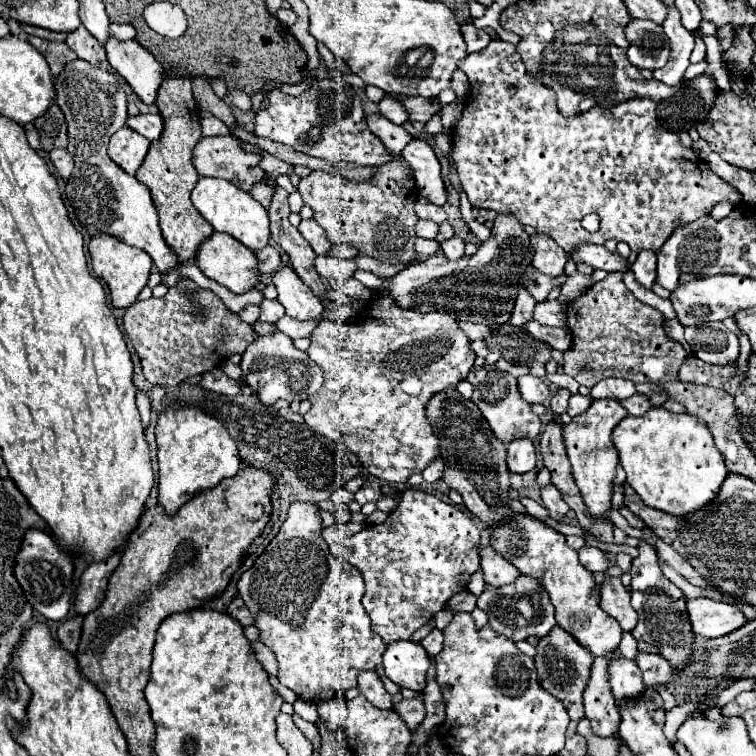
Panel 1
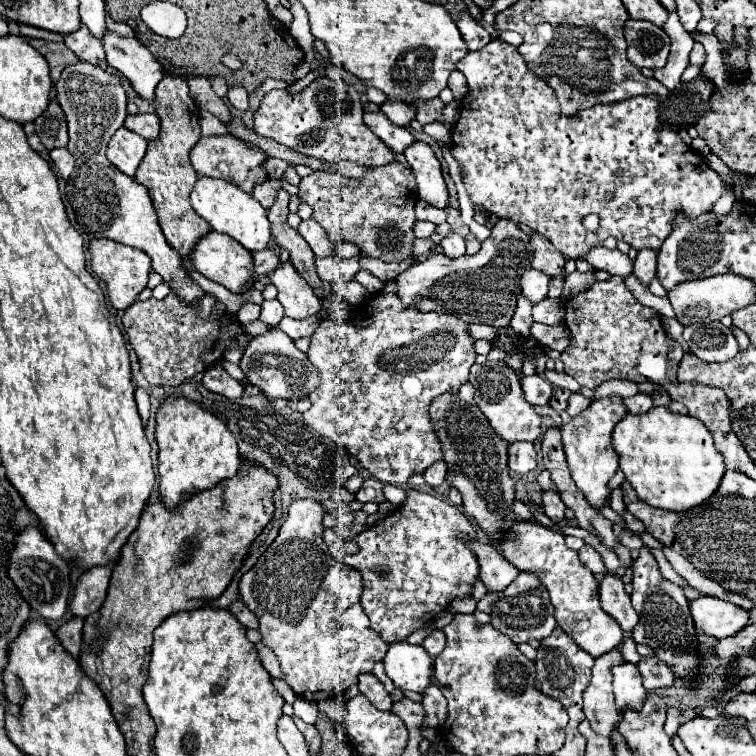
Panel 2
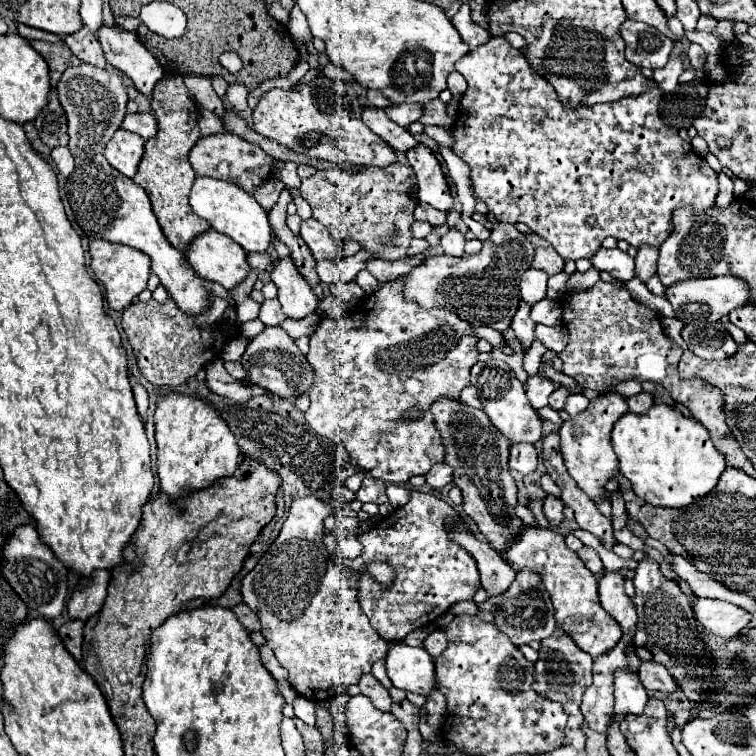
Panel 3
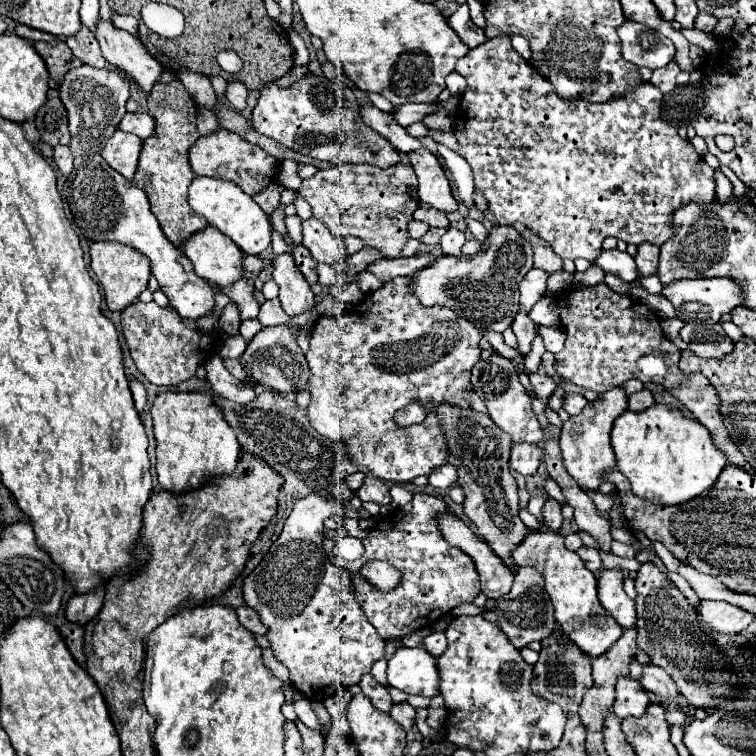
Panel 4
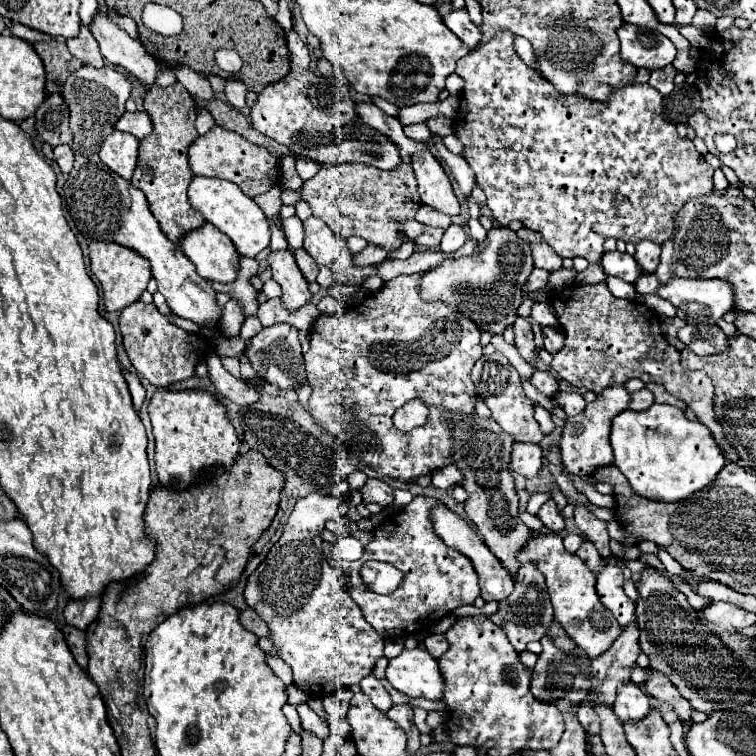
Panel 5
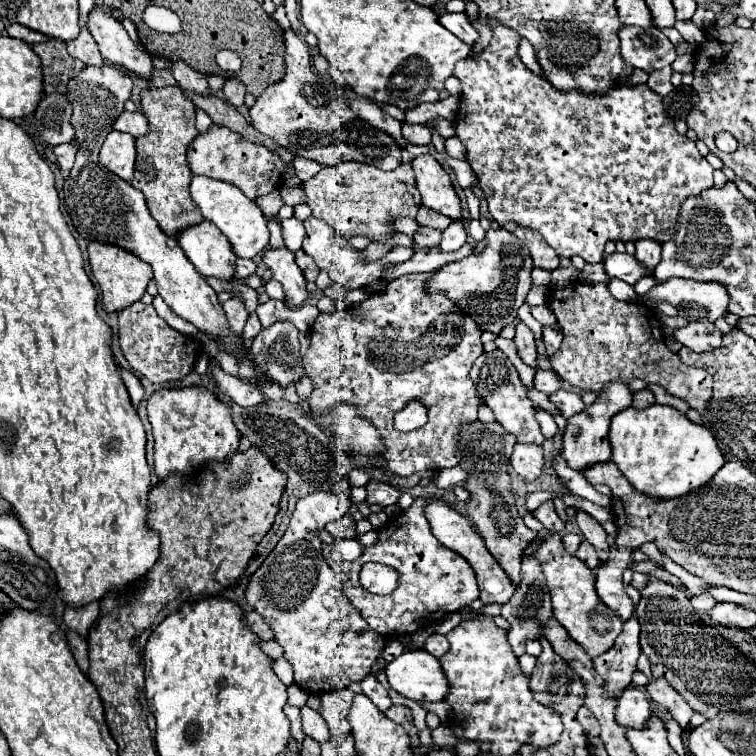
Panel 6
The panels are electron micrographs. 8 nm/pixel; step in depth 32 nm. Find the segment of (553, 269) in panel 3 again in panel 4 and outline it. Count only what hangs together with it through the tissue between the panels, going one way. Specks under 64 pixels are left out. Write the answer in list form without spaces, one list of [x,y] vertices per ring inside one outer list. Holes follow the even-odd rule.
[[[524,230],[522,236],[532,244],[534,250],[534,268],[546,270],[548,274],[562,270],[562,258],[556,256],[556,252],[546,244],[546,240],[540,240],[532,230]]]

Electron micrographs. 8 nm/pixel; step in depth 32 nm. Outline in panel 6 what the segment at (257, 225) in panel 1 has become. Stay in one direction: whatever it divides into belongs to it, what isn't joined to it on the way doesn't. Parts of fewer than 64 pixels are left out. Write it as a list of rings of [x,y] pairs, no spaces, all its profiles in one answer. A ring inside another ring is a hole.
[[[194,176],[192,184],[190,184],[190,196],[192,196],[194,204],[198,206],[198,210],[202,212],[204,220],[210,220],[212,224],[216,224],[220,228],[220,232],[228,238],[232,252],[238,258],[254,258],[256,254],[260,254],[262,250],[268,248],[270,232],[266,226],[266,216],[262,214],[262,210],[256,206],[254,200],[250,200],[242,194],[242,190],[238,190],[232,184],[214,180],[214,178]]]

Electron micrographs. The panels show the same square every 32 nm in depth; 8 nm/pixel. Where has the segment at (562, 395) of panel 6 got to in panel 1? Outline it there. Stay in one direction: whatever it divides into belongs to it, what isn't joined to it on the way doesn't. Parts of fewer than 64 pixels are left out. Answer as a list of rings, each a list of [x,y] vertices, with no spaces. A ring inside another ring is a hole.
[[[572,394],[572,396],[570,396],[570,404],[568,404],[568,414],[570,414],[570,416],[578,416],[578,414],[582,414],[582,412],[590,406],[590,402],[592,402],[590,396]]]

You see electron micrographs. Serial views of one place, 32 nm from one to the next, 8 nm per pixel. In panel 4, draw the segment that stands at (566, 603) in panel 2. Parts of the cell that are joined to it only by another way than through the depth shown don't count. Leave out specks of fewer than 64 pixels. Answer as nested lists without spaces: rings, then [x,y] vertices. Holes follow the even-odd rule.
[[[530,532],[526,540],[512,552],[516,566],[534,566],[546,580],[546,592],[554,604],[554,618],[564,634],[590,658],[604,654],[620,636],[620,624],[602,608],[596,592],[596,576],[584,566],[576,552],[566,550],[558,532]]]

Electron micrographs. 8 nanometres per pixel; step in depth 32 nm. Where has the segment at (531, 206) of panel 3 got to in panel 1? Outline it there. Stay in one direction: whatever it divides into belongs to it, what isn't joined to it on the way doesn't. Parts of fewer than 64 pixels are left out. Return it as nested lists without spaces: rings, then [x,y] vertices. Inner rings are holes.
[[[492,40],[486,48],[468,54],[458,64],[468,76],[470,96],[452,132],[450,154],[474,208],[512,214],[522,224],[552,238],[566,254],[576,244],[604,244],[608,238],[624,240],[636,252],[658,252],[676,226],[708,214],[720,200],[730,200],[732,204],[742,200],[736,188],[720,180],[692,149],[684,148],[678,134],[660,128],[654,100],[636,98],[612,108],[592,106],[586,112],[564,118],[558,112],[554,90],[528,76],[522,66],[516,46],[504,40]],[[592,212],[600,216],[600,230],[594,234],[582,228],[582,218]]]

